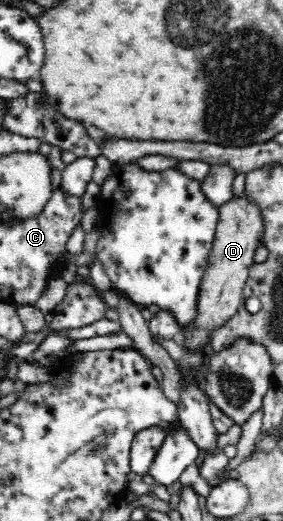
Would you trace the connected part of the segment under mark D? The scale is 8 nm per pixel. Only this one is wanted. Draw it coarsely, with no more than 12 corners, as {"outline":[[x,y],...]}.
{"outline":[[246,197],[218,208],[195,320],[178,343],[206,355],[242,305],[262,219]]}

